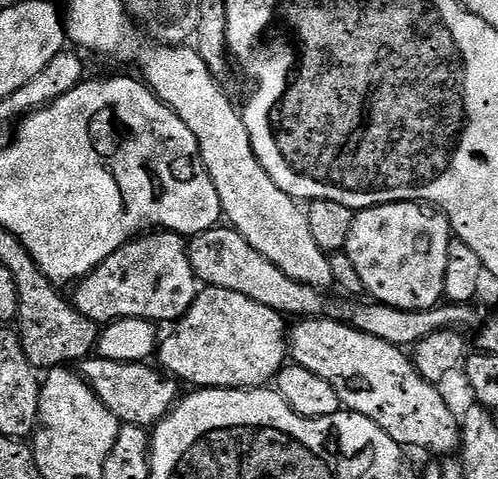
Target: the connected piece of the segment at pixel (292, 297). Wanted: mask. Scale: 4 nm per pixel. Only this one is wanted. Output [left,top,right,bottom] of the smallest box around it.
[187,227,481,347]

